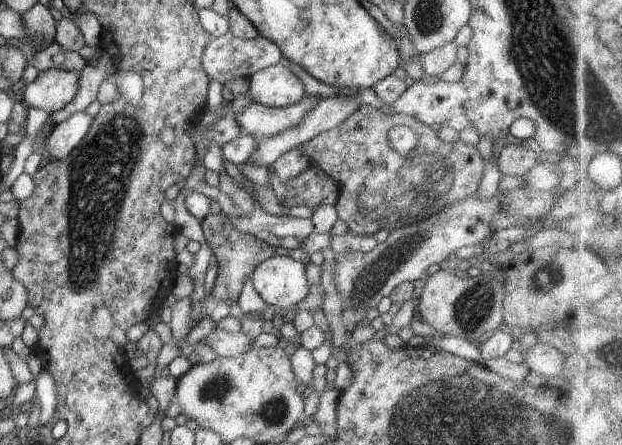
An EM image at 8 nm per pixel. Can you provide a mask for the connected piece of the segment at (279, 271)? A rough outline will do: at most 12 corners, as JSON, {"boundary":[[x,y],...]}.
{"boundary":[[273,255],[251,282],[275,310],[309,294],[306,265]]}

